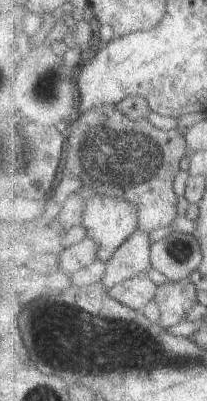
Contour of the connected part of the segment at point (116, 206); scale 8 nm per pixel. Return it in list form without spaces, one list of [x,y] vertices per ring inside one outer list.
[[[96,195],[88,201],[88,211],[86,211],[86,227],[90,229],[90,237],[94,237],[100,243],[100,259],[108,263],[114,257],[114,254],[129,241],[132,235],[139,229],[140,212],[138,207],[120,197],[106,197],[106,195]]]

